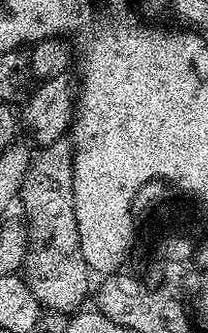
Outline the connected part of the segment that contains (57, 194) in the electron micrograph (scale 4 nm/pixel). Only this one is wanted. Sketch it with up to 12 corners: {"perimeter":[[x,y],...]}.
{"perimeter":[[42,147],[18,196],[22,273],[44,311],[93,290],[73,204],[75,149]]}

